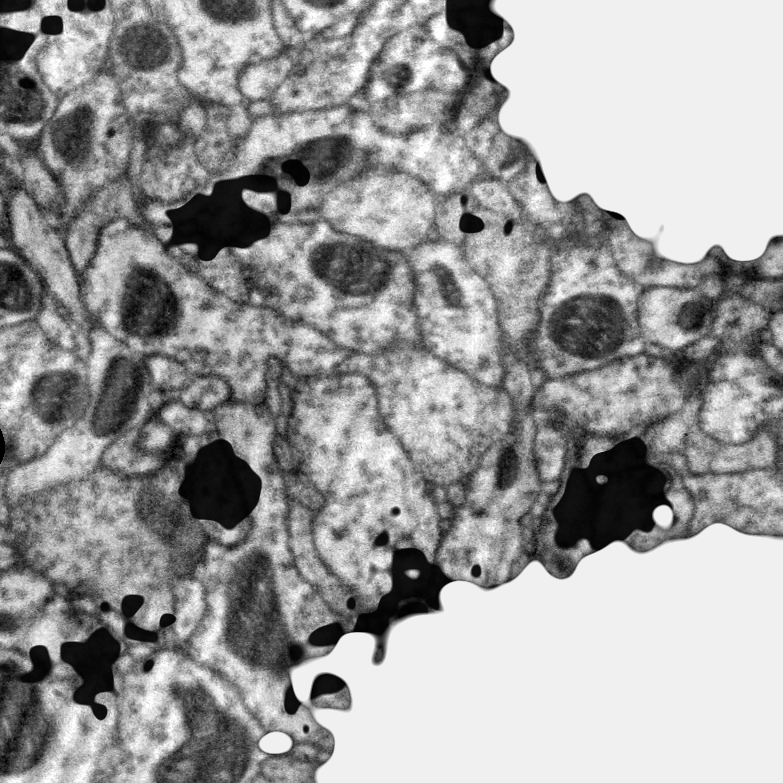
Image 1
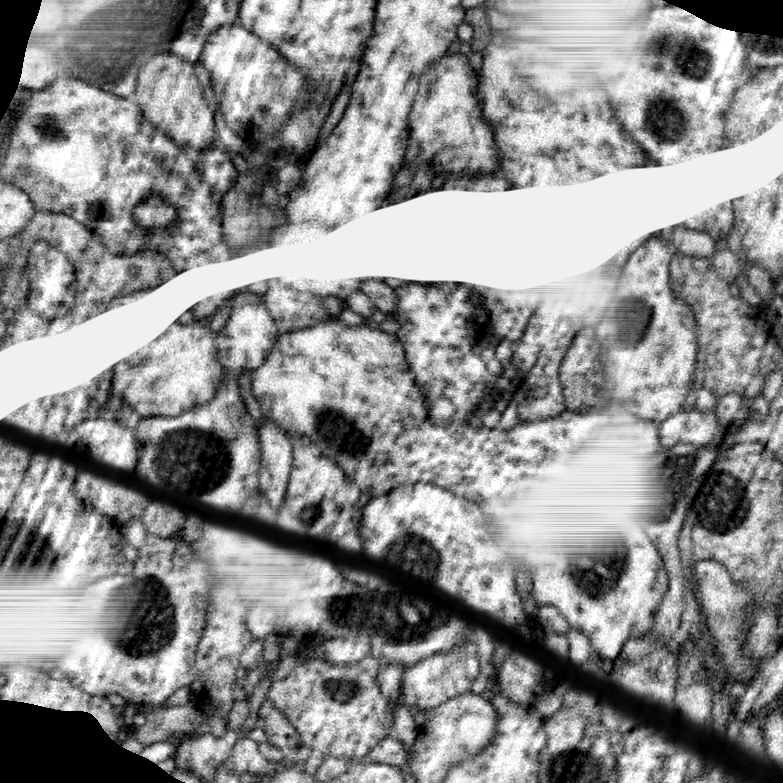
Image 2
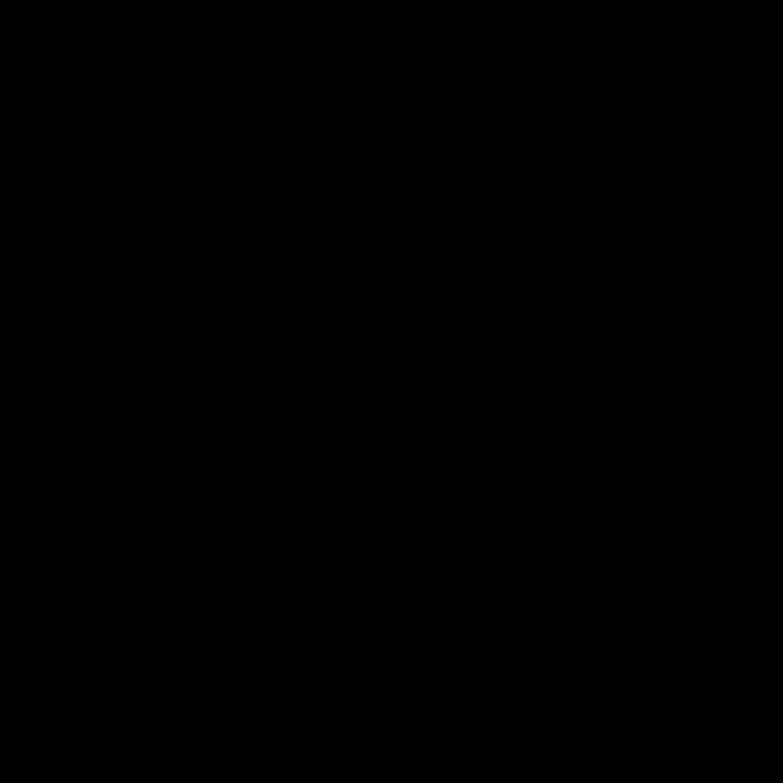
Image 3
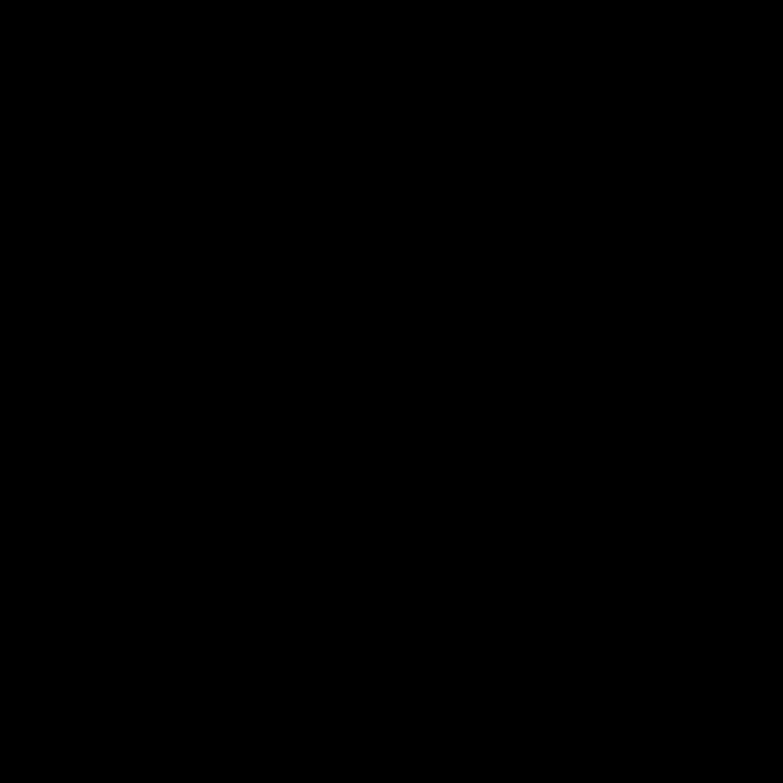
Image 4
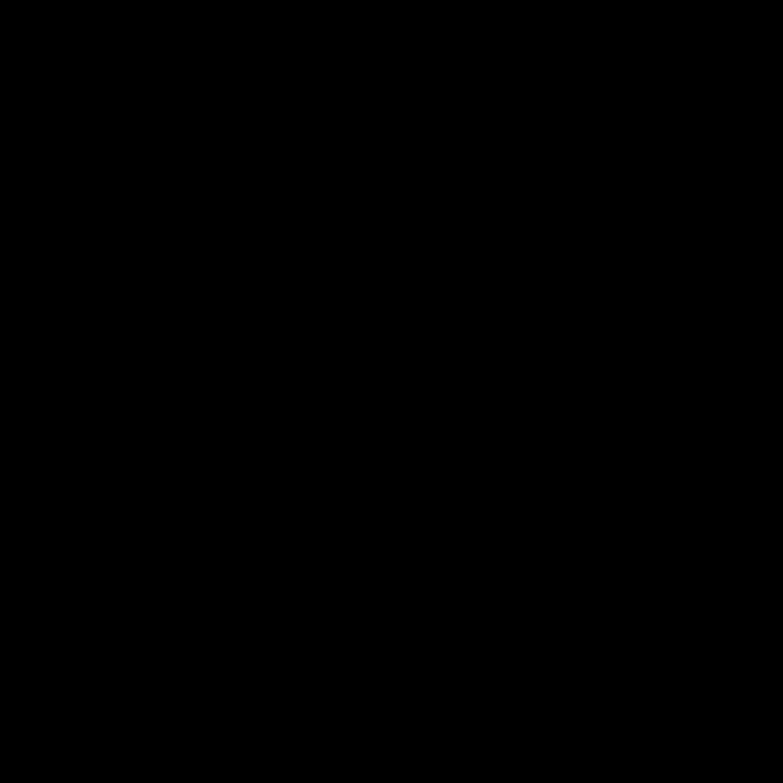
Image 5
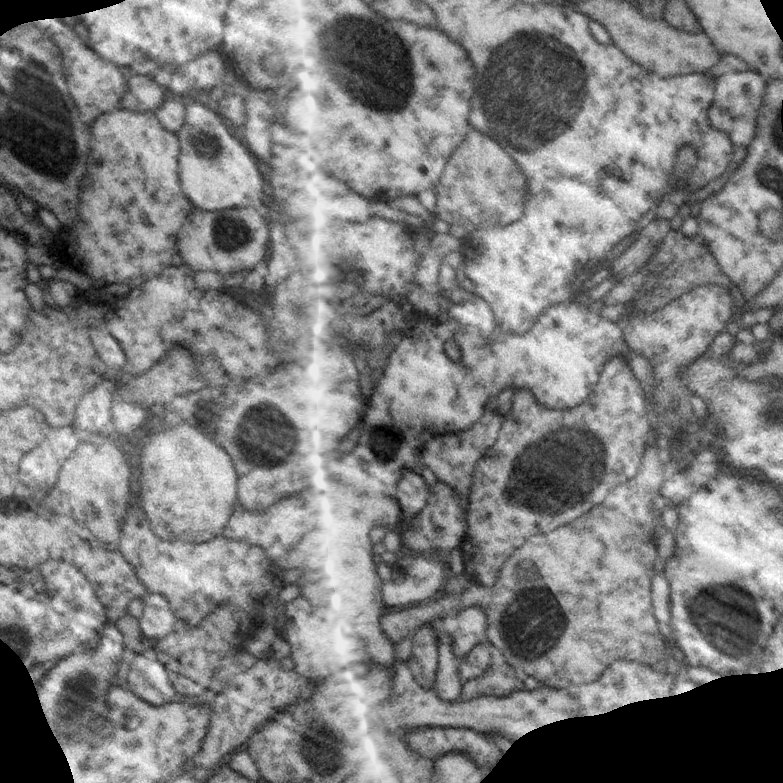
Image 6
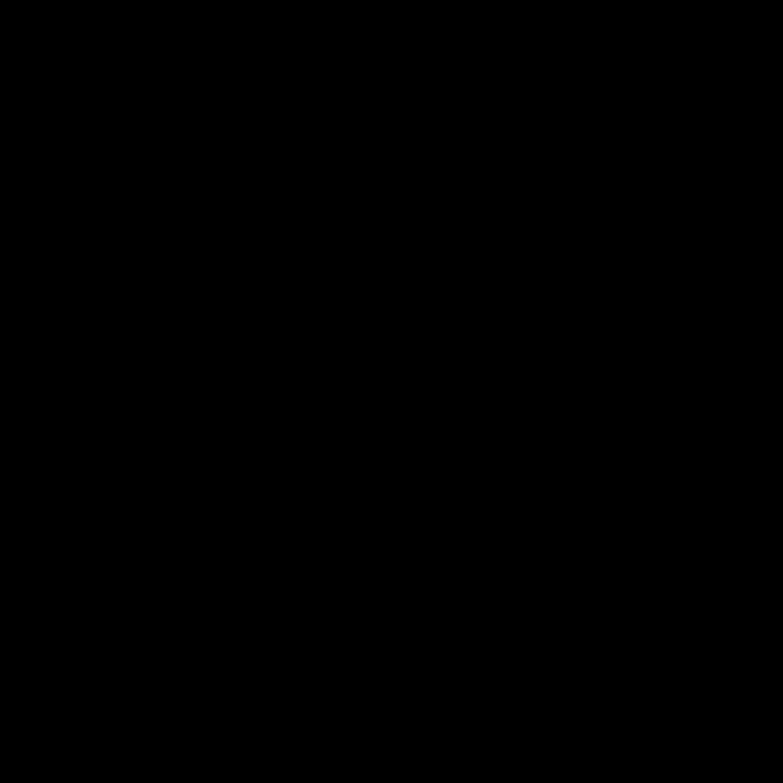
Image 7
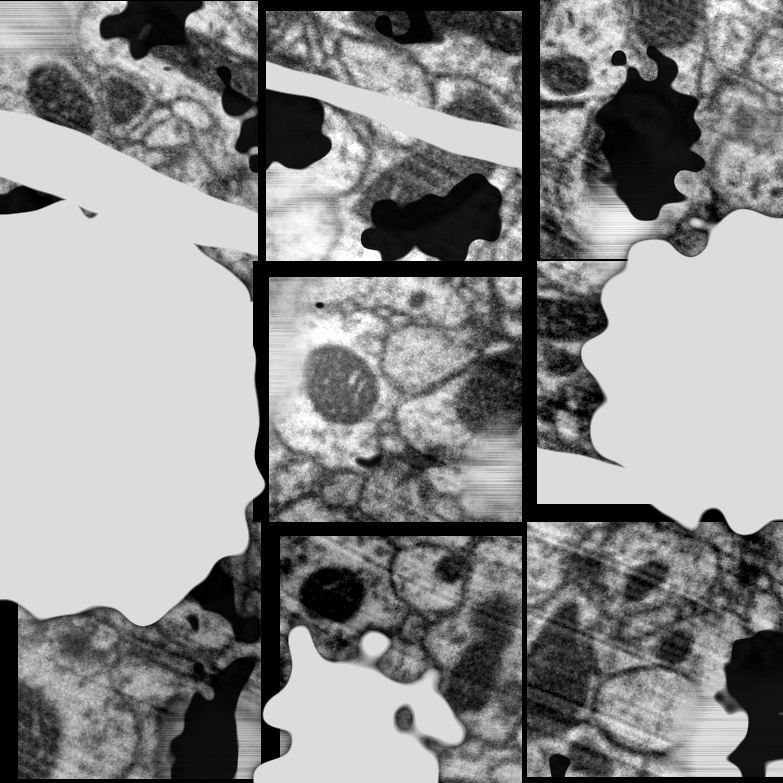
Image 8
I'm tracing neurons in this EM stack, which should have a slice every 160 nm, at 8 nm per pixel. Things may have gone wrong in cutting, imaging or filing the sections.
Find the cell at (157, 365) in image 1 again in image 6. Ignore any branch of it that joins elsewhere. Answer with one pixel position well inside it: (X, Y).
(423, 661)

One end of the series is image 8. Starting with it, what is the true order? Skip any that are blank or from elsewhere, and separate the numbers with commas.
8, 2, 1, 6

